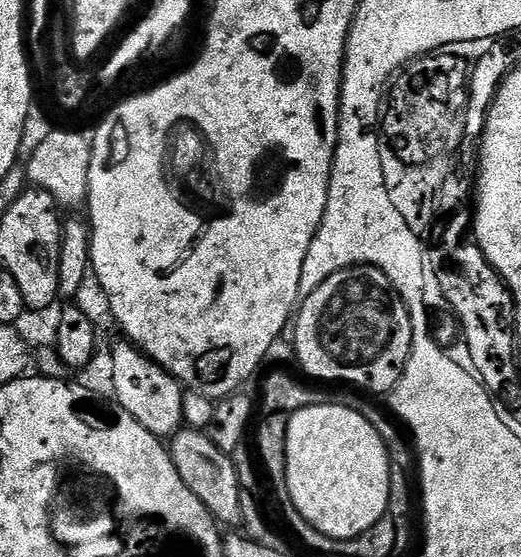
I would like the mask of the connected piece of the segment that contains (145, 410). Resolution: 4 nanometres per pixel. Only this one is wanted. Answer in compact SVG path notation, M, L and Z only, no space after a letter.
M126 340L114 343L112 356L116 389L113 398L118 409L129 412L129 416L133 416L137 424L145 424L145 428L149 428L149 432L153 432L158 438L170 439L184 425L184 387L169 372L165 372L165 368L140 352L138 346L133 346Z

